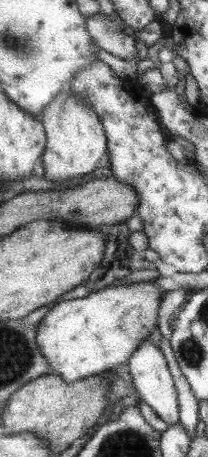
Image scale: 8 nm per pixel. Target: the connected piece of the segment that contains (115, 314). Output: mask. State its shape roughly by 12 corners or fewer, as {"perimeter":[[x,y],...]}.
{"perimeter":[[146,281],[56,303],[37,325],[66,383],[128,363],[164,296]]}

